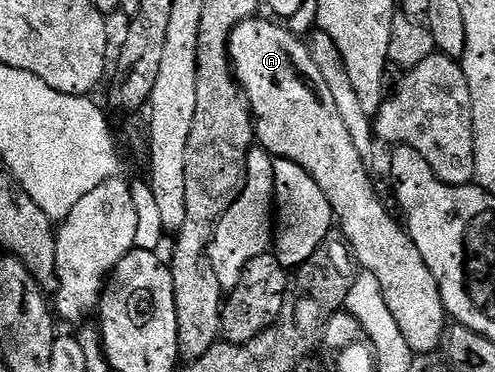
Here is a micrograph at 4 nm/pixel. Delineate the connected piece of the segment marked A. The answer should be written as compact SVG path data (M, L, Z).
M262 17L241 22L231 32L229 44L234 77L254 117L257 145L274 158L298 162L320 184L320 192L328 196L335 219L340 220L341 237L350 245L355 263L376 276L380 292L384 292L384 304L392 311L396 328L404 332L404 340L418 356L438 350L446 337L448 315L436 276L424 264L424 256L420 256L420 248L416 248L405 225L399 219L397 222L378 199L366 171L367 159L356 152L356 144L352 144L352 136L348 136L348 128L340 120L336 100L332 100L320 68L316 68L309 45L285 30L285 25Z

